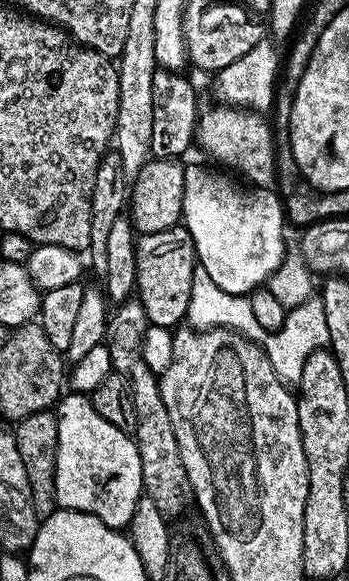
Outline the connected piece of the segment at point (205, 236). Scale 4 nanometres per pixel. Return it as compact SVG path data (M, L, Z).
M207 166L186 167L181 222L195 245L198 265L209 272L209 280L225 292L247 296L262 287L283 260L285 207L274 189L248 188L215 170Z

